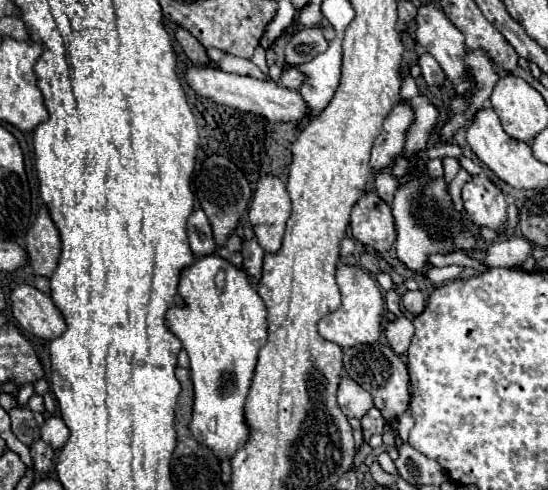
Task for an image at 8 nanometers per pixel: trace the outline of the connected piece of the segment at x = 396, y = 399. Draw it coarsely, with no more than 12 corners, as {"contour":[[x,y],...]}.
{"contour":[[387,345],[349,347],[347,375],[383,419],[409,409],[407,369]]}

